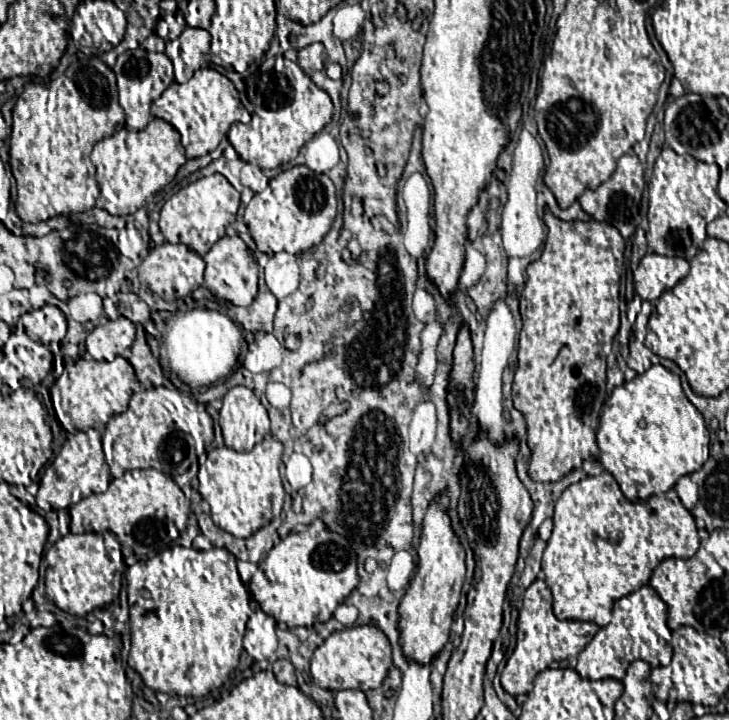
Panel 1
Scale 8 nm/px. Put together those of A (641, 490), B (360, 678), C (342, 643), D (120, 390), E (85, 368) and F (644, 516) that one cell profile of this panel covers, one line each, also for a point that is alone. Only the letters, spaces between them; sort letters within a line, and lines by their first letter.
A
B C
D E
F

